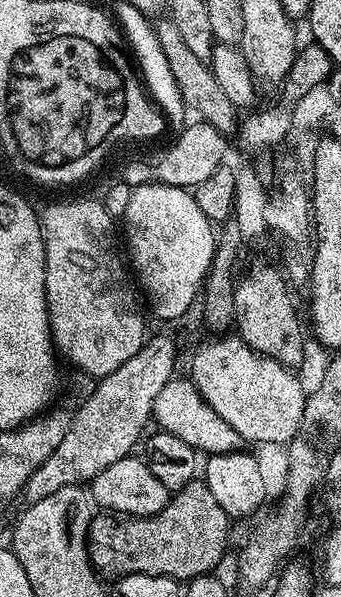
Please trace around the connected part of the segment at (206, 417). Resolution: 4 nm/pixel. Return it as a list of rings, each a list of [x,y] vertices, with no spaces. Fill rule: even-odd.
[[[170,380],[156,395],[152,417],[155,422],[158,420],[157,428],[161,432],[176,435],[176,439],[184,439],[184,443],[188,443],[202,455],[239,452],[244,445],[239,433],[233,427],[228,427],[228,423],[224,423],[224,419],[220,419],[216,411],[212,411],[193,381],[178,380]]]

